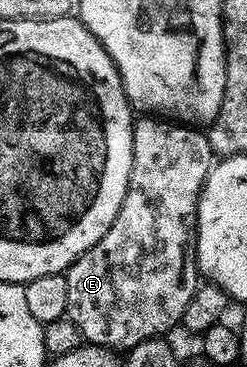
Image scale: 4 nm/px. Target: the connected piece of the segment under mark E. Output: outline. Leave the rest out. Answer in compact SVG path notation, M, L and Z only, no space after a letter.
M166 118L135 119L132 170L130 171L128 190L120 202L120 210L116 214L112 226L108 226L104 238L100 238L100 242L96 242L96 246L88 249L83 256L77 256L64 273L68 282L66 316L72 322L76 322L85 343L99 344L115 350L129 350L145 340L157 340L165 337L170 334L166 332L172 331L174 327L177 329L181 325L184 310L188 310L188 302L192 302L192 294L196 294L200 283L198 270L198 199L203 186L206 184L206 179L210 176L210 169L214 167L215 163L216 157L210 145L210 137L205 131L189 124L171 122Z

